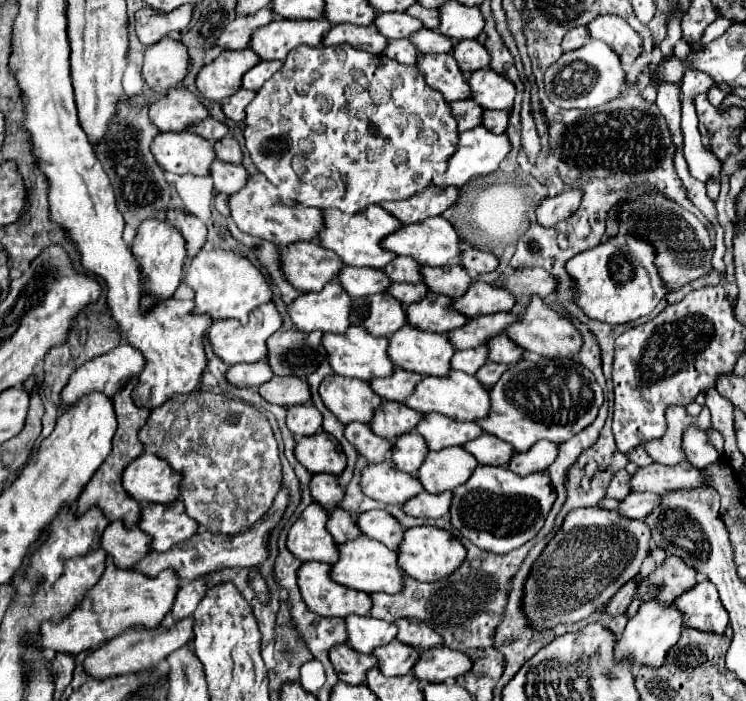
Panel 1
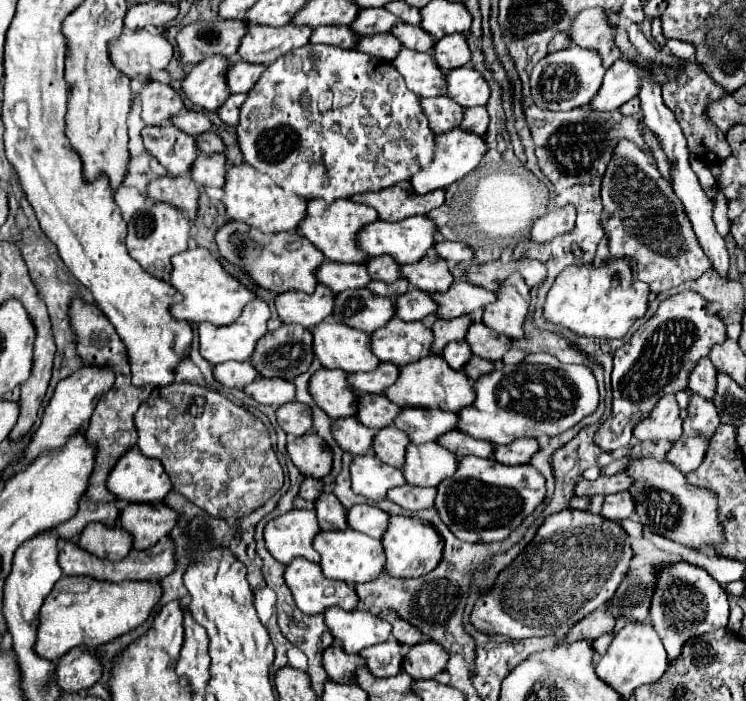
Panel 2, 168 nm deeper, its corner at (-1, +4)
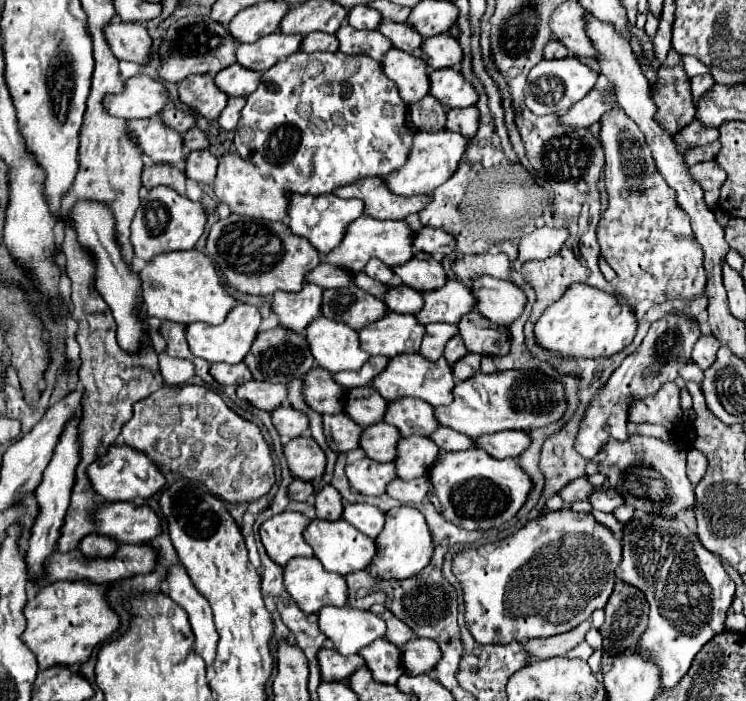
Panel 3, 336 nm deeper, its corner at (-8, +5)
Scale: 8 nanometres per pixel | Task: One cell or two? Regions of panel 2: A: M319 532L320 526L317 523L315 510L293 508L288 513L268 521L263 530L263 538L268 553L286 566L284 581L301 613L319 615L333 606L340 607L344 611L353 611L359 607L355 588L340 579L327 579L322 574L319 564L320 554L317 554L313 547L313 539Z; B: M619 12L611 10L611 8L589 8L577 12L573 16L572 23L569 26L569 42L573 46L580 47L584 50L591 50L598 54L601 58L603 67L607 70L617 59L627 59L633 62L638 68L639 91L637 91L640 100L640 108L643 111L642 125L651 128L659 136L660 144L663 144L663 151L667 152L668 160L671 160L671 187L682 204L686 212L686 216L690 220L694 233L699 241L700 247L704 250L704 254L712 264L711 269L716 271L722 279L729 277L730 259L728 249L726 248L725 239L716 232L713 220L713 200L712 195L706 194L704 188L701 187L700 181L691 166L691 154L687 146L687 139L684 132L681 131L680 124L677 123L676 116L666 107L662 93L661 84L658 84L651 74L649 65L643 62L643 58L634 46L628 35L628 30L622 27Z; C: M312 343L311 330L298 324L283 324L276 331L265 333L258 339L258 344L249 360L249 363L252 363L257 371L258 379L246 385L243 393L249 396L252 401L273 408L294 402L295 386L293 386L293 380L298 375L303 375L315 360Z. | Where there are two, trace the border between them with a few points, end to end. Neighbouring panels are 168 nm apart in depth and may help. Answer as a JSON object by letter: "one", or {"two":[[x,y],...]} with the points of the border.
{"A":{"two":[[318,563],[303,556],[296,556],[286,566]]},"B":{"two":[[604,10],[603,13],[612,30],[612,40],[619,48],[621,57]]},"C":{"two":[[258,378],[279,377],[292,382]]}}

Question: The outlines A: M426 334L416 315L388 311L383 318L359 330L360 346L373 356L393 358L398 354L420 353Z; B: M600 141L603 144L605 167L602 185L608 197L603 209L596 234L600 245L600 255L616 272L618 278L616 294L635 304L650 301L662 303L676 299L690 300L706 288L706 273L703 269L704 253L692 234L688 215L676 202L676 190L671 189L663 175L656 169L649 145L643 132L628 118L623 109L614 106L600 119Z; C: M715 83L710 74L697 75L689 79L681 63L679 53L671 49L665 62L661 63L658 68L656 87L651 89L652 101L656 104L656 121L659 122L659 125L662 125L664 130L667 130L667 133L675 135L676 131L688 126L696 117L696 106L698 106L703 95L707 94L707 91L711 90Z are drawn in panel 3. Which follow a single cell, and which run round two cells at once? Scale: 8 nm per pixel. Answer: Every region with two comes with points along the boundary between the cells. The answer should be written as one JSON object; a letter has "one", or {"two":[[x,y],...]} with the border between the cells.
{"A":"one","B":"one","C":{"two":[[690,79],[690,99],[695,106]]}}

